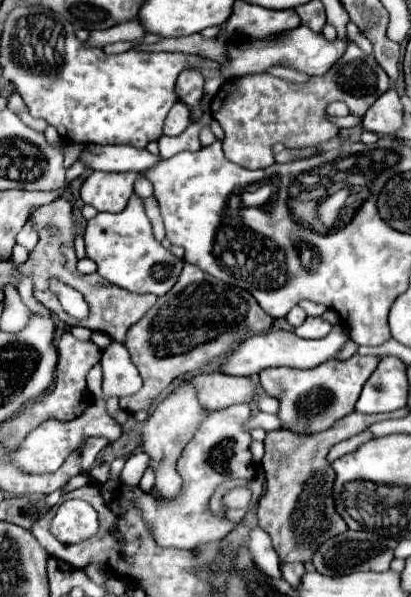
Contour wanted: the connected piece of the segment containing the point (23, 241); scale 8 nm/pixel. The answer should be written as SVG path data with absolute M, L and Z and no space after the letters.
M31 208L31 210L29 210L27 224L23 226L23 230L21 230L19 236L17 236L17 244L25 246L29 252L35 248L35 244L37 244L37 240L39 240L39 234L37 234L37 230L35 230L35 226L33 226L33 218L31 218L35 210L37 210L37 208Z

